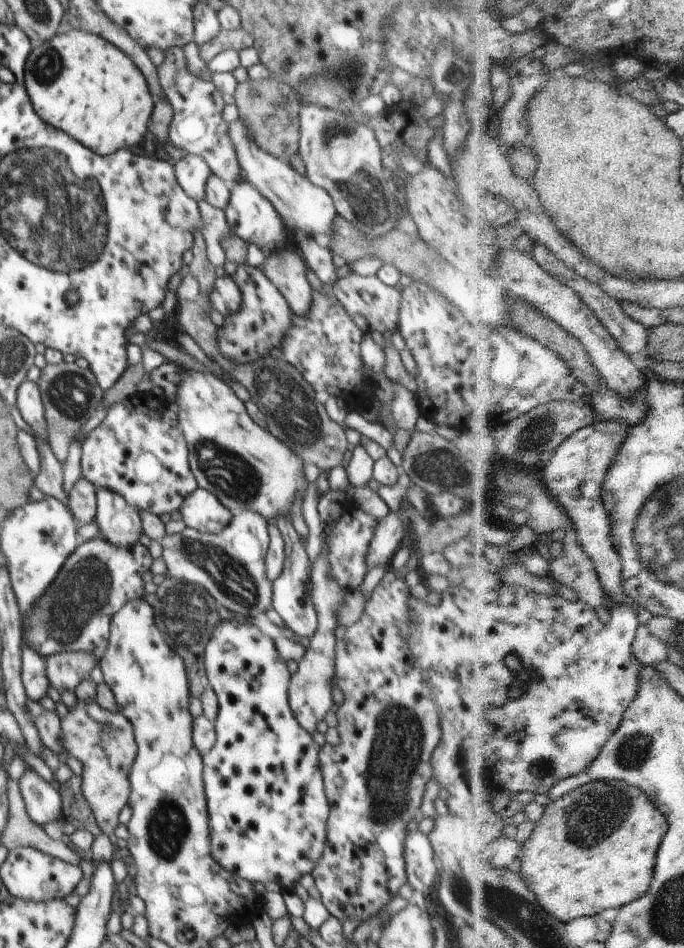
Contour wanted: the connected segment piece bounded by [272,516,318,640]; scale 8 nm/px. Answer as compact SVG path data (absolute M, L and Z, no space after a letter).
M278 516L274 518L274 523L280 529L285 542L285 559L280 576L273 582L272 607L284 620L286 627L294 632L296 638L310 638L318 626L315 606L308 598L308 582L311 582L313 566L306 554L306 545L296 533L291 520Z

